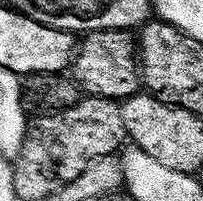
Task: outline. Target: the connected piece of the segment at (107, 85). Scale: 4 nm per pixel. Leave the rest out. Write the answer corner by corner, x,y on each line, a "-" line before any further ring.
88,30
82,35
73,59
73,79
82,93
122,100
140,93
141,71
137,38
131,30

